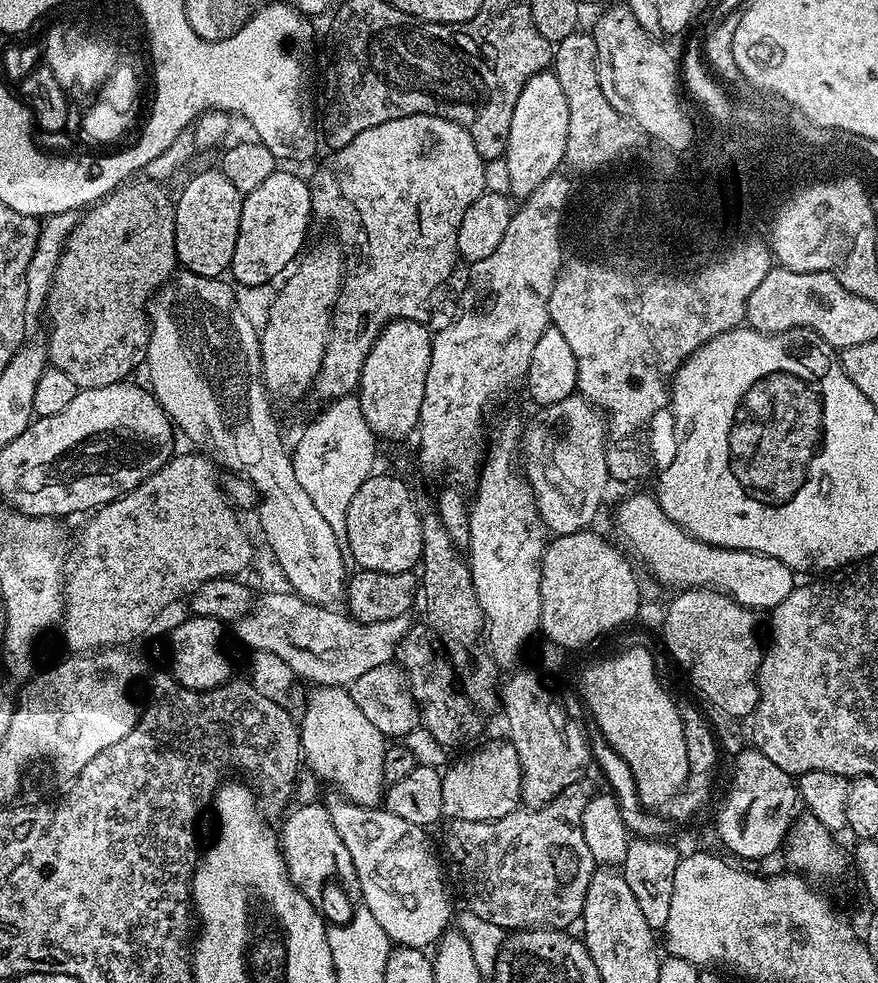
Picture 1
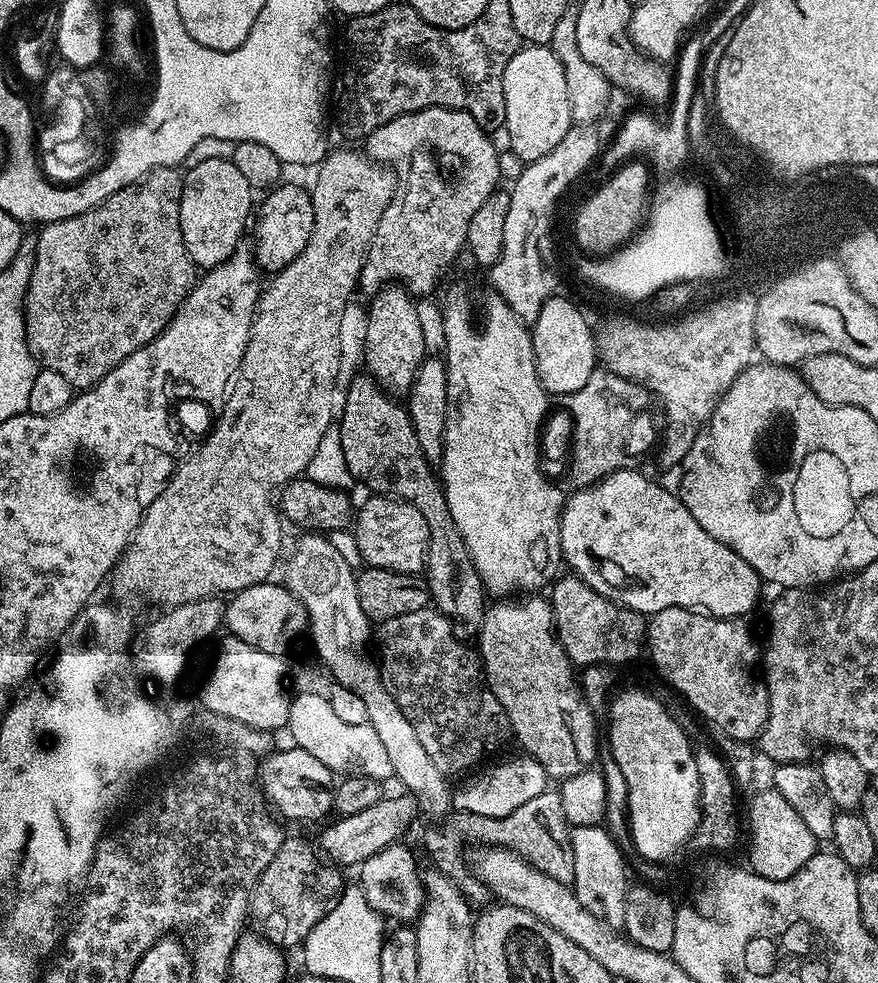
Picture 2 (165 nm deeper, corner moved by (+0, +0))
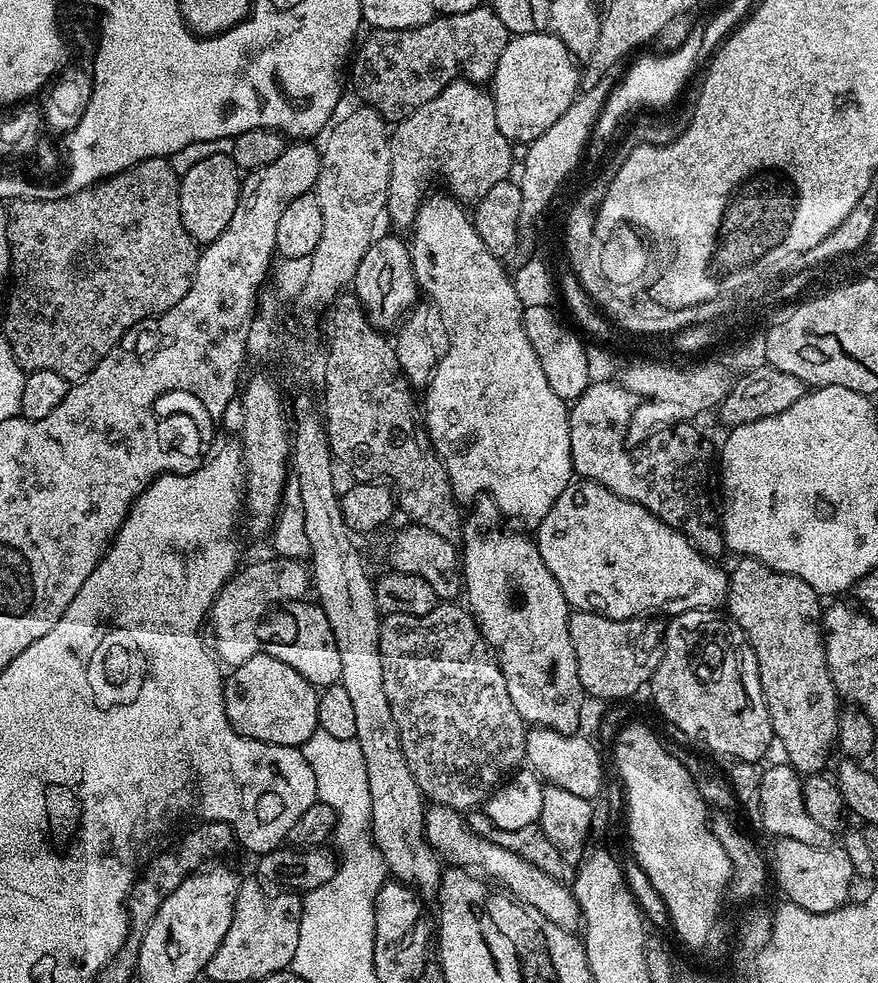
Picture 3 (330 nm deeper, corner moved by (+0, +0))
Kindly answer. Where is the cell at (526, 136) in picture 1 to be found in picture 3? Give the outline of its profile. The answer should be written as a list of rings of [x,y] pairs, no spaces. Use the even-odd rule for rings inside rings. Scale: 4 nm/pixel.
[[[551,32],[513,35],[506,50],[502,50],[502,58],[498,58],[496,73],[490,81],[498,130],[512,142],[527,144],[546,134],[546,130],[550,130],[576,100],[581,91],[580,73],[576,57],[571,56]]]

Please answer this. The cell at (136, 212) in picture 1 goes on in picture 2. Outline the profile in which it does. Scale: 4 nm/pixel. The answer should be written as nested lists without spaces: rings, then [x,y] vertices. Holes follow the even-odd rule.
[[[179,167],[155,168],[138,182],[130,186],[122,186],[122,190],[110,194],[110,198],[106,198],[98,206],[82,214],[74,214],[65,220],[51,220],[49,224],[39,229],[40,233],[35,233],[36,257],[28,289],[24,295],[24,333],[26,346],[40,368],[49,368],[62,374],[62,378],[66,378],[66,382],[70,382],[73,389],[94,388],[98,382],[102,382],[102,378],[106,378],[106,374],[110,374],[110,370],[114,370],[114,366],[128,360],[130,354],[134,354],[134,350],[146,346],[154,338],[158,338],[158,334],[162,334],[162,330],[172,321],[174,314],[180,309],[180,303],[188,297],[188,291],[196,285],[198,279],[197,266],[186,250],[186,242],[182,242],[180,199],[183,185],[184,178]]]

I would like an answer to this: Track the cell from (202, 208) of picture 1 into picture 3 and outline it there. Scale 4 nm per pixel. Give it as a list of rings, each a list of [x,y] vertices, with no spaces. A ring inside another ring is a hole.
[[[221,152],[210,154],[210,158],[202,158],[202,162],[190,166],[190,170],[186,170],[186,174],[180,177],[182,226],[197,245],[214,242],[214,238],[218,238],[218,234],[222,234],[222,230],[230,226],[234,206],[238,206],[241,179],[241,169],[236,167],[231,156]]]

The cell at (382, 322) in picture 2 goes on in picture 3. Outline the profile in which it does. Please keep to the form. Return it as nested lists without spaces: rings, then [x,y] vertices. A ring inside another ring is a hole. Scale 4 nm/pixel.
[[[377,235],[370,250],[362,254],[362,262],[358,262],[351,287],[373,326],[381,330],[395,329],[418,303],[418,285],[409,245],[396,236]]]

